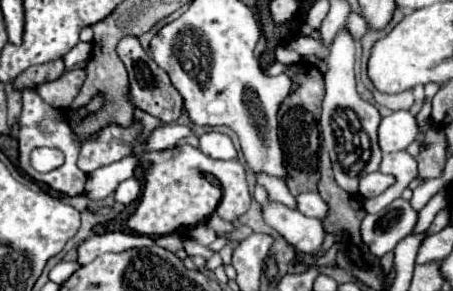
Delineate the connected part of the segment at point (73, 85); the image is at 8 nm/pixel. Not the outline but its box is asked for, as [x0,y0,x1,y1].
[36,67,86,109]

